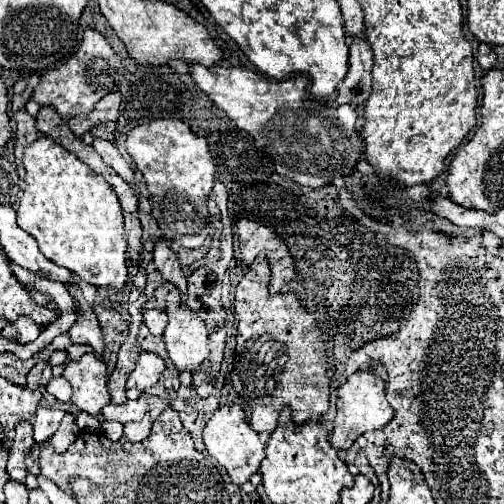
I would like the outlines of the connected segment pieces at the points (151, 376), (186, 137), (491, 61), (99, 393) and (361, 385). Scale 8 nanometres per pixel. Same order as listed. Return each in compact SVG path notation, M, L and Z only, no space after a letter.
M141 352L137 368L129 374L127 388L137 388L137 390L143 392L143 390L147 390L149 386L153 386L159 380L163 370L165 370L163 360L157 354L153 354L153 352Z
M149 120L127 134L125 150L145 176L153 198L153 218L163 234L181 246L195 250L209 236L207 200L215 184L215 164L207 140L195 136L181 120Z
M481 44L481 46L479 46L477 62L479 62L479 66L481 66L483 70L491 70L491 68L497 64L497 56L495 56L493 48L487 46L487 44Z
M85 354L79 362L65 362L63 376L73 386L71 402L91 416L97 416L111 402L107 392L107 366L95 354Z
M355 372L337 390L337 414L335 414L331 444L337 450L341 448L347 450L357 440L357 436L387 426L391 418L393 418L393 408L385 398L385 382L373 372Z

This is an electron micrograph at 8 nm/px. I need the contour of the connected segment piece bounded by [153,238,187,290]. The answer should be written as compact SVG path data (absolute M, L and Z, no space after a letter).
M159 238L155 242L155 250L153 250L153 258L155 258L155 266L161 272L161 276L169 282L173 282L179 290L183 290L187 286L185 274L179 266L179 258L177 254L167 246L167 242L163 238Z

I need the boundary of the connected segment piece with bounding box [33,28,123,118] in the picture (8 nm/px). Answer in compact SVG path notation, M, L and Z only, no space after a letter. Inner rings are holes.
M87 28L83 32L83 40L77 52L41 76L39 84L35 86L33 100L41 106L53 106L57 114L61 114L63 118L83 116L83 114L89 114L107 92L117 90L121 82L121 74L123 74L121 58L115 54L109 42L97 30ZM95 76L97 76L97 82L93 82Z

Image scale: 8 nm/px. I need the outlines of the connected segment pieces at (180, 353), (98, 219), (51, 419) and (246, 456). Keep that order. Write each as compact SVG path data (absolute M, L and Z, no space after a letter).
M177 288L167 294L167 316L169 324L163 332L163 340L167 344L169 358L179 372L197 370L203 362L203 350L207 350L209 354L205 322L187 308Z
M41 136L25 150L23 164L27 176L17 224L37 240L39 252L93 286L123 288L129 256L123 236L123 210L113 188L49 136Z
M37 408L35 416L31 420L31 424L35 428L35 442L41 444L41 442L49 440L57 432L59 422L65 414L67 412L61 408Z
M239 404L221 406L215 410L215 414L211 416L211 420L207 422L207 426L203 430L203 442L205 442L205 448L209 450L209 454L229 472L233 484L237 484L237 486L243 486L259 470L259 466L265 458L265 444L261 444L259 434L251 428L251 424L247 422L247 416Z

